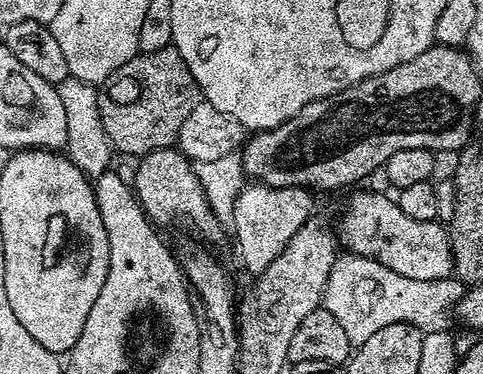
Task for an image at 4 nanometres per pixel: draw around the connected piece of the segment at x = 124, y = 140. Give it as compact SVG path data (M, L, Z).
M174 47L140 52L118 67L97 91L102 130L113 149L124 156L145 156L159 148L171 148L179 141L182 122L202 97L194 74L182 62Z

